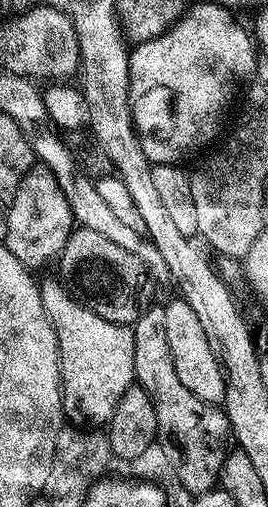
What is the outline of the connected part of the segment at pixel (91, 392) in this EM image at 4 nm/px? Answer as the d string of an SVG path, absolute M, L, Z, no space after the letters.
M42 280L42 301L44 310L56 330L58 339L58 357L60 358L60 370L62 371L62 407L67 413L74 415L78 424L102 424L105 425L112 418L116 410L116 402L135 383L134 378L134 330L133 327L113 324L100 314L96 314L85 304L79 304L66 290L66 285L54 280Z

